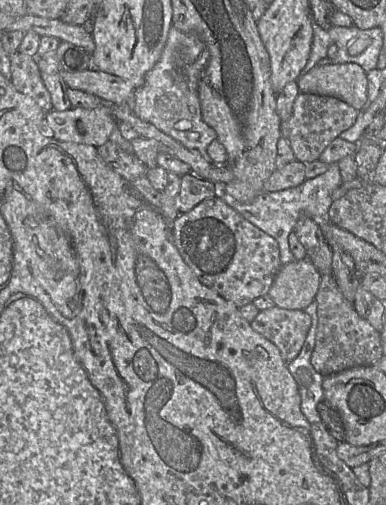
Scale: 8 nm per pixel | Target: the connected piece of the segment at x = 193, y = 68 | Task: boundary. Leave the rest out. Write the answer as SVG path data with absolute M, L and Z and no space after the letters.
M172 25L160 59L145 75L143 85L135 89L131 108L142 121L155 126L186 148L197 150L212 163L207 148L217 139L217 133L203 121L198 96L199 80L208 60L209 52L200 38L183 33Z

